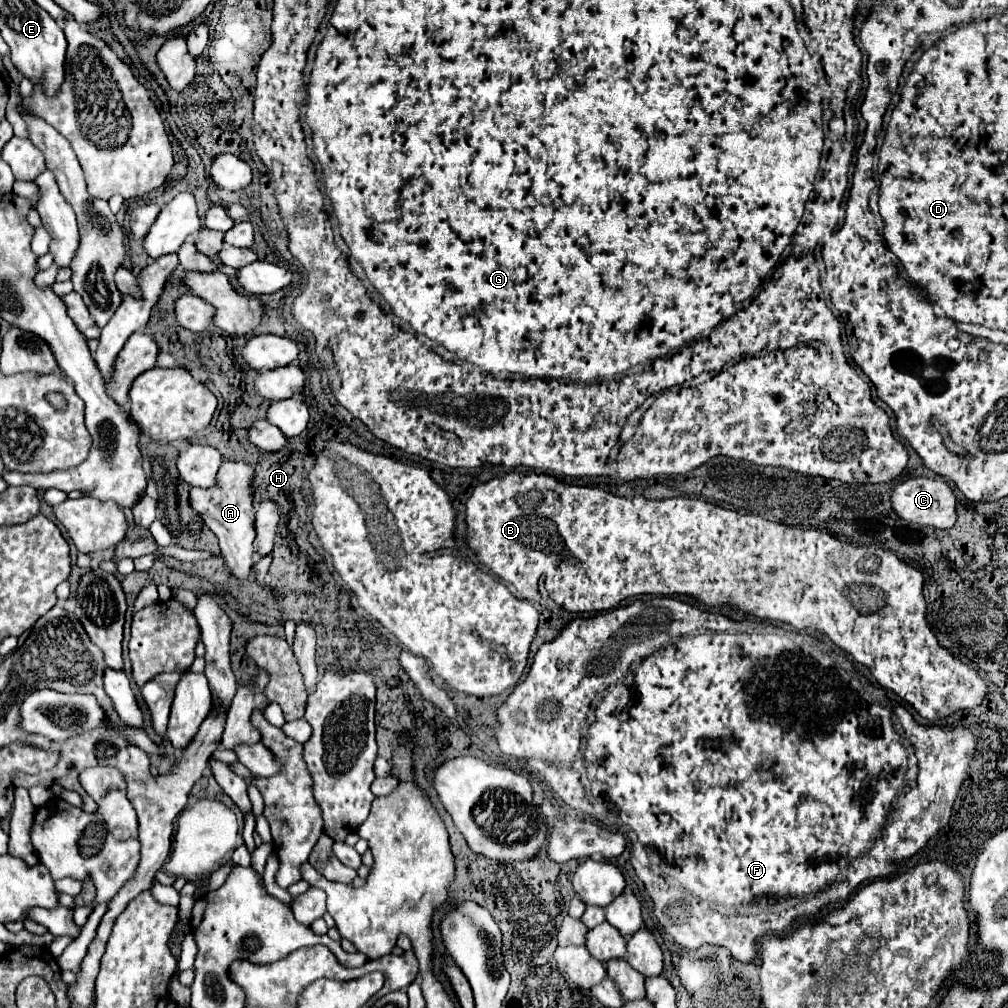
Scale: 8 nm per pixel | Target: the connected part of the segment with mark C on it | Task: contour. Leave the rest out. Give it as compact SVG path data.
M930 478L904 480L892 490L890 500L892 500L894 512L902 520L908 520L908 522L932 526L932 528L940 528L940 530L952 528L956 522L956 498L954 498L952 490L948 488L948 484L942 480L930 480Z

